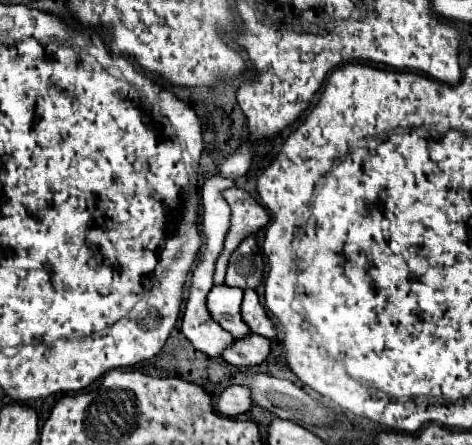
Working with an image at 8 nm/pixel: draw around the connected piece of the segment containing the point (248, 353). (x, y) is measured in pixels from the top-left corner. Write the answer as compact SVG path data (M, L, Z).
M247 334L247 338L237 338L233 344L223 350L223 360L233 366L255 366L261 364L269 354L269 338L259 334Z

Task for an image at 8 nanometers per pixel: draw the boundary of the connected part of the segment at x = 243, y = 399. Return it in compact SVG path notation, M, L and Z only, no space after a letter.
M227 386L219 394L215 408L223 416L237 416L237 414L247 412L251 408L251 404L253 404L251 392L245 386Z

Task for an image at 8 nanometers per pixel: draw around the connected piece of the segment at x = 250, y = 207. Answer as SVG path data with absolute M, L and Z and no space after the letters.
M227 188L223 192L223 198L231 206L231 226L229 226L229 232L227 232L227 238L225 238L223 252L219 254L217 264L215 264L215 276L213 276L215 284L223 284L229 256L239 246L239 242L245 236L249 236L249 234L257 232L259 228L263 228L267 224L267 220L269 220L265 208L261 204L257 204L241 188Z

